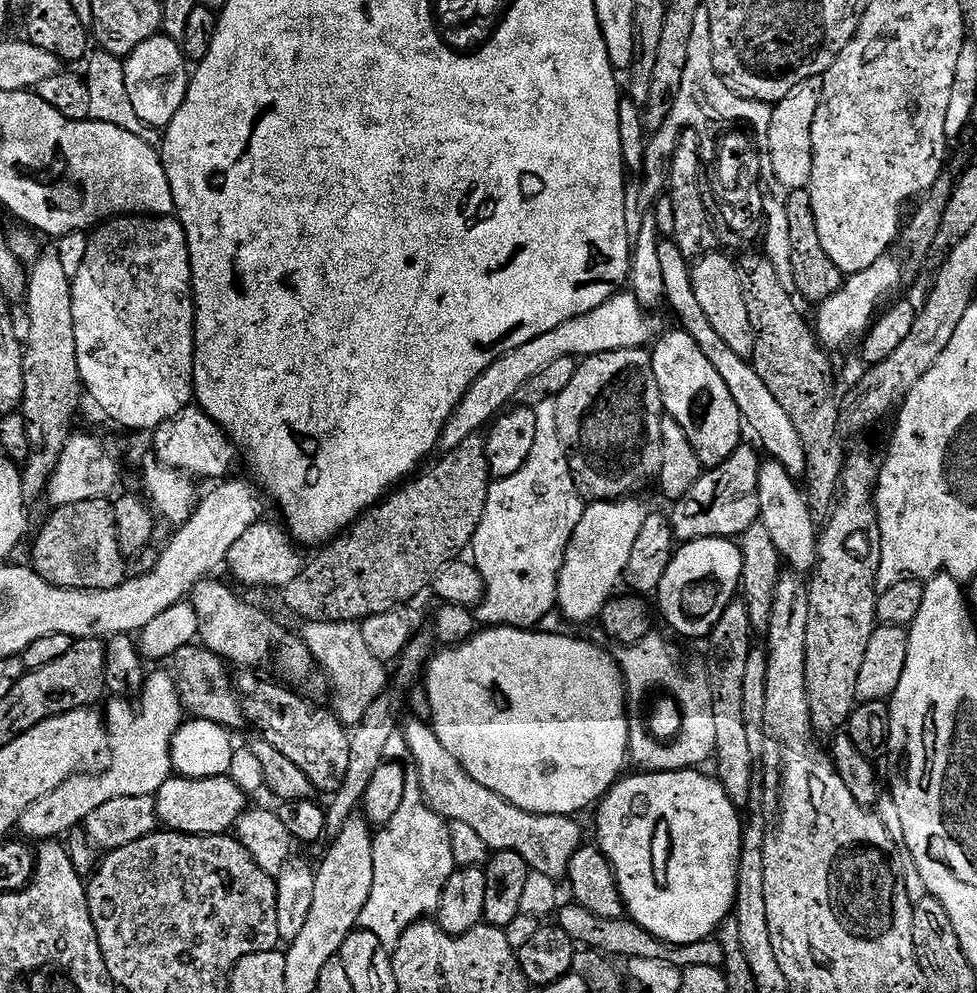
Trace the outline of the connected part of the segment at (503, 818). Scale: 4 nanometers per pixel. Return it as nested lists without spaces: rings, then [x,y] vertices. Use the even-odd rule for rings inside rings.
[[[412,720],[403,725],[402,736],[408,743],[408,752],[416,763],[414,775],[420,781],[420,789],[424,795],[424,803],[430,810],[438,813],[443,820],[449,822],[466,822],[486,842],[493,852],[513,852],[527,862],[531,871],[546,874],[551,880],[563,881],[568,874],[570,858],[582,847],[580,828],[570,816],[543,816],[522,810],[510,802],[506,802],[494,790],[486,790],[486,786],[478,786],[470,774],[438,742],[438,734],[431,723]]]

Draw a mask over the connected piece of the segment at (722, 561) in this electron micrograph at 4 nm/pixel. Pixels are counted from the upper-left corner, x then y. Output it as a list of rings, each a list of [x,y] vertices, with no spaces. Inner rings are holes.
[[[715,536],[681,543],[672,554],[666,574],[658,589],[660,612],[664,620],[680,636],[712,635],[722,614],[737,599],[742,578],[742,554],[735,539]]]

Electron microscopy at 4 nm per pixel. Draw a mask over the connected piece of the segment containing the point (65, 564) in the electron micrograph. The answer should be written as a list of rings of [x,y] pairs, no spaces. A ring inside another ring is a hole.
[[[90,499],[53,509],[32,548],[33,571],[46,582],[68,589],[114,589],[128,576],[128,562],[118,546],[113,503]]]

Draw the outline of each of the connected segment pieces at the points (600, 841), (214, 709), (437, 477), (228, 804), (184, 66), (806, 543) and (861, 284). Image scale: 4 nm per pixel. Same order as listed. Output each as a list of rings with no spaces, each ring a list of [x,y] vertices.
[[[700,770],[637,771],[636,776],[625,775],[616,781],[595,809],[595,843],[612,866],[627,915],[669,946],[693,944],[715,937],[736,906],[745,821],[741,809],[730,802],[715,775],[703,776],[702,773]]]
[[[191,643],[170,657],[171,664],[170,672],[180,689],[180,698],[193,717],[209,720],[229,730],[245,727],[243,706],[237,696],[233,677],[228,677],[229,665],[222,657],[215,656],[208,648]]]
[[[477,434],[466,438],[462,446],[458,446],[453,452],[444,452],[441,457],[440,464],[434,465],[425,476],[417,475],[411,482],[381,499],[379,504],[369,508],[351,528],[327,546],[321,547],[317,551],[320,553],[305,563],[298,578],[294,578],[294,582],[282,589],[284,604],[294,615],[301,616],[301,621],[310,624],[351,624],[363,622],[374,614],[386,614],[395,608],[411,605],[411,600],[422,595],[424,588],[426,592],[437,572],[457,559],[463,553],[460,552],[463,548],[465,551],[471,545],[478,530],[478,522],[482,522],[484,517],[488,488],[494,482],[493,474],[488,468],[485,437]]]
[[[215,776],[190,780],[170,778],[156,793],[156,816],[165,829],[184,832],[188,836],[222,836],[231,833],[249,807],[246,793],[231,776]]]
[[[166,35],[152,36],[124,60],[124,73],[126,94],[130,94],[130,103],[134,105],[138,118],[155,128],[167,128],[174,114],[182,110],[182,102],[188,93],[190,64],[184,55],[183,47]]]
[[[771,458],[765,459],[760,465],[758,478],[758,498],[760,499],[759,523],[770,530],[774,538],[774,546],[778,546],[780,559],[791,571],[797,574],[808,574],[816,567],[816,542],[818,539],[818,524],[814,513],[808,506],[807,495],[802,491],[797,481],[779,462]]]
[[[889,254],[878,258],[878,262],[874,262],[874,266],[847,277],[838,290],[838,294],[826,298],[815,309],[814,331],[816,339],[825,349],[844,348],[847,344],[854,343],[855,340],[857,343],[872,327],[874,317],[885,307],[884,299],[899,286],[900,279],[904,276],[904,268],[895,260],[894,256]]]

